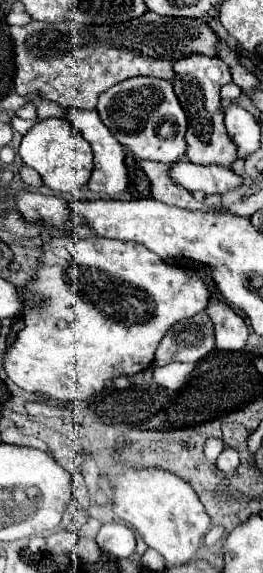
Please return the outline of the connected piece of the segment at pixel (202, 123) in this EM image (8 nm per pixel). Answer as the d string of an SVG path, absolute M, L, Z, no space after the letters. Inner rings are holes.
M191 54L175 64L173 90L187 114L187 158L193 164L219 164L231 166L235 162L235 144L229 140L223 124L223 104L219 90L223 84L231 82L231 72L219 58L209 58L203 54Z

